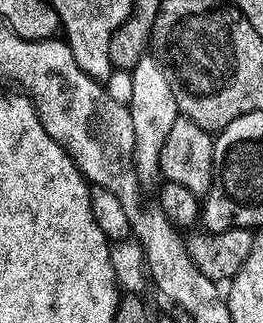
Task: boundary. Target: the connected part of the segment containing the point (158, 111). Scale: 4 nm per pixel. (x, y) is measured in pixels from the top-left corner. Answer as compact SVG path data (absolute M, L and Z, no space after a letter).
M148 55L143 57L141 63L137 63L137 67L130 70L130 75L132 77L133 93L129 108L131 110L131 118L133 119L133 135L135 136L136 169L144 182L155 180L155 182L158 182L161 177L159 171L161 147L164 146L165 138L169 135L169 130L173 127L173 123L181 114L177 107L177 99L173 95L173 87L171 86L168 70L158 56Z

